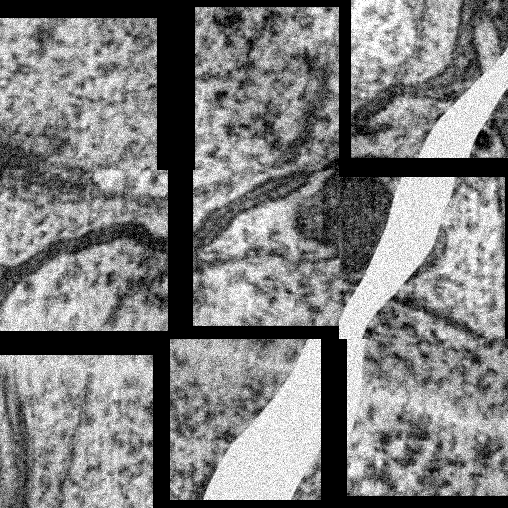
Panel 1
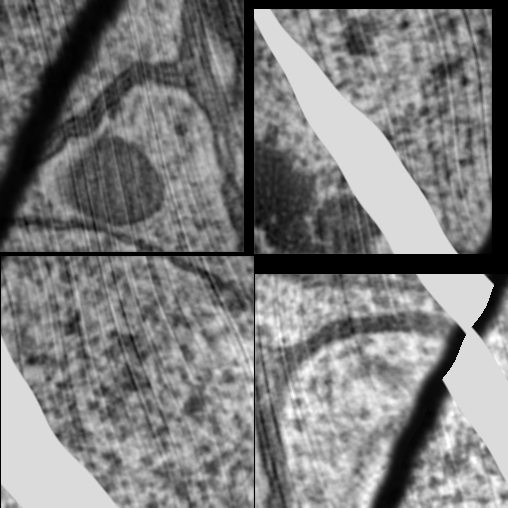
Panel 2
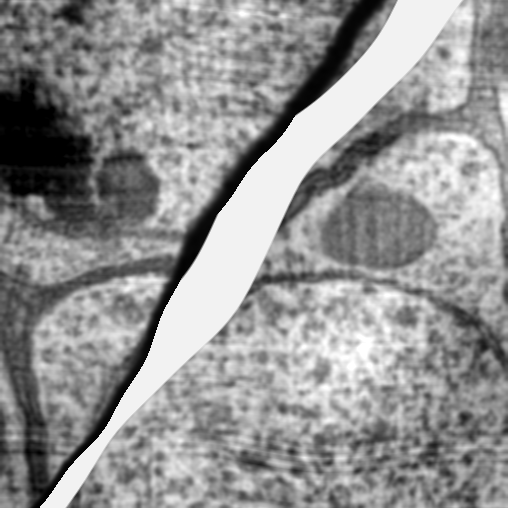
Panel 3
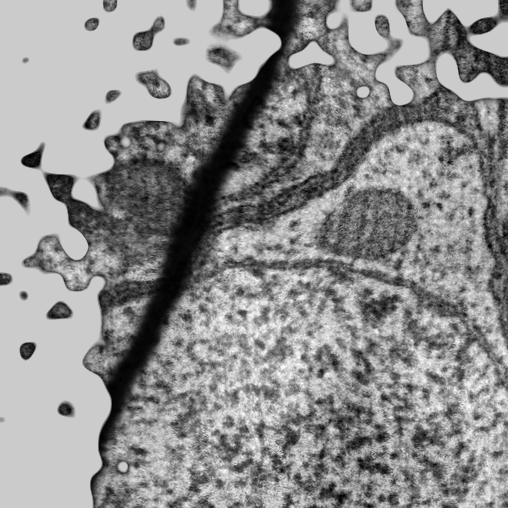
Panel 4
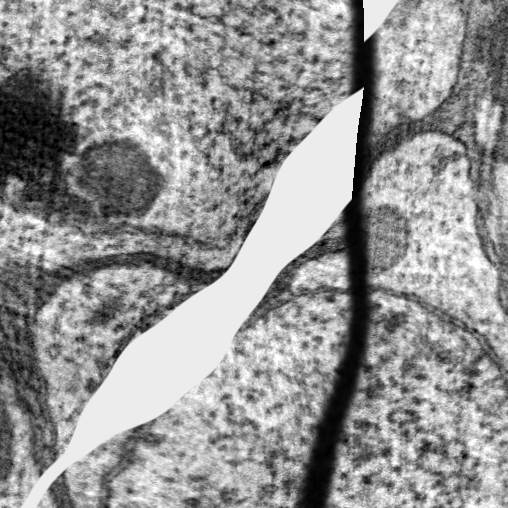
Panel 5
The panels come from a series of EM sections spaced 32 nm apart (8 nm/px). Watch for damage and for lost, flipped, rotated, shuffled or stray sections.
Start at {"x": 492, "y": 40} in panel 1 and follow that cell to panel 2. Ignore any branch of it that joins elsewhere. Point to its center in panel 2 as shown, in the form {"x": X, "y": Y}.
{"x": 221, "y": 56}

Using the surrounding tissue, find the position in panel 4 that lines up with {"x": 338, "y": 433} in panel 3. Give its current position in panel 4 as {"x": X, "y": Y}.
{"x": 301, "y": 412}

